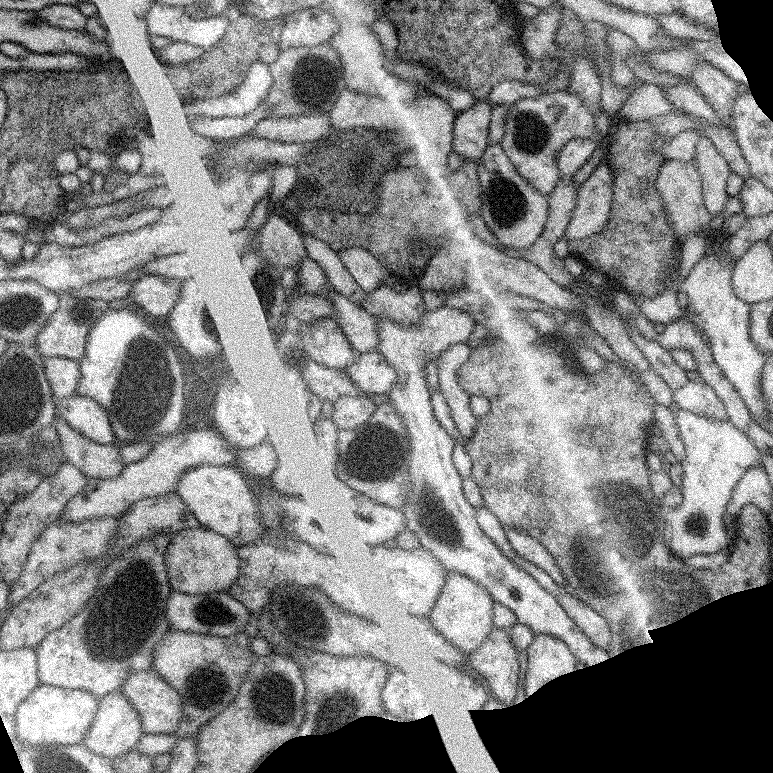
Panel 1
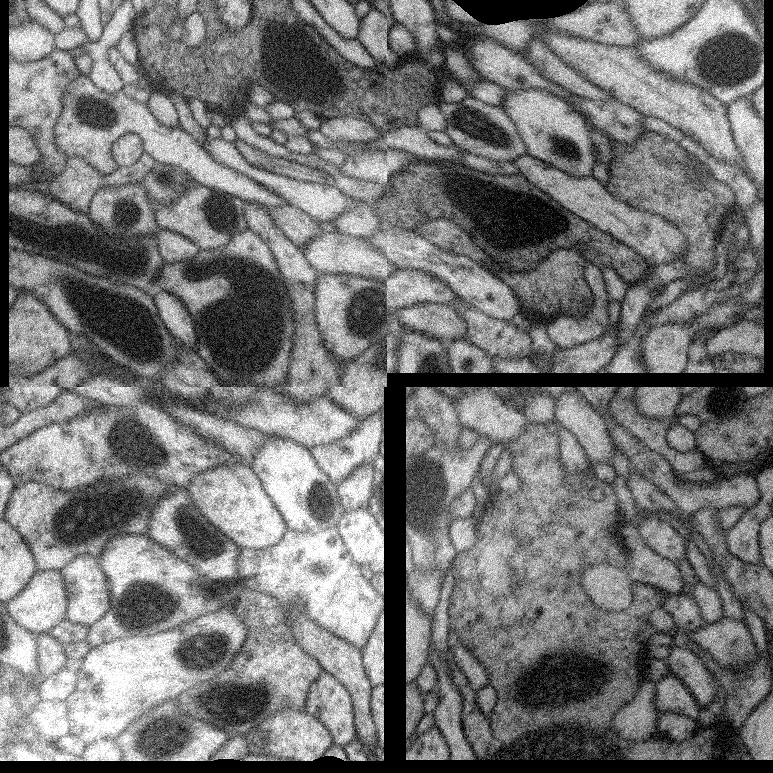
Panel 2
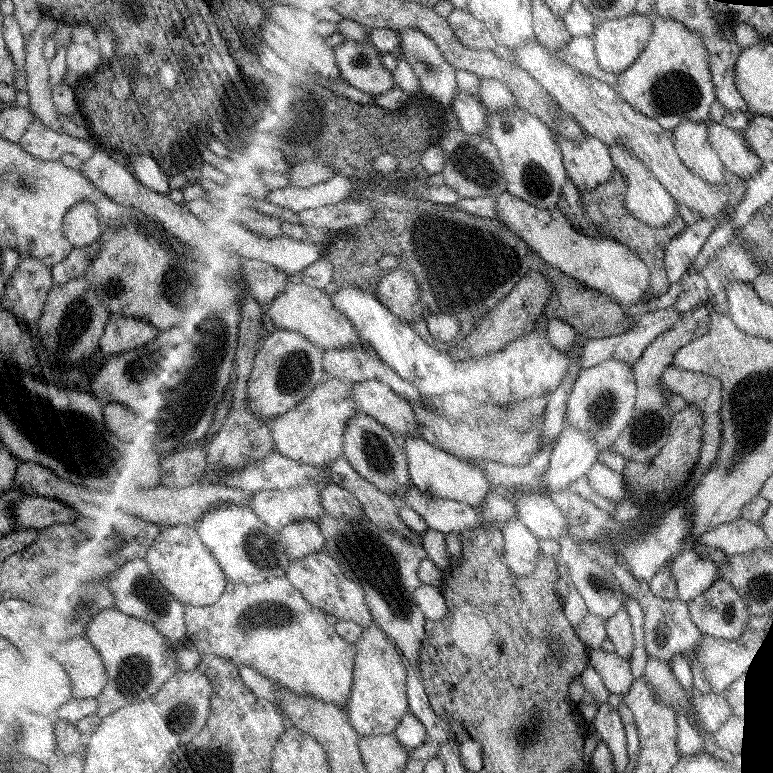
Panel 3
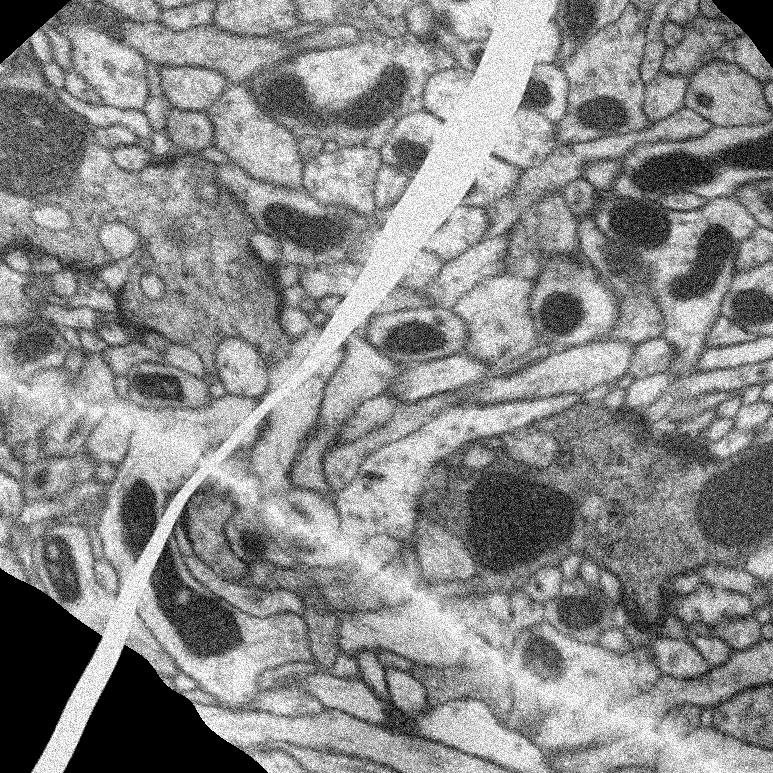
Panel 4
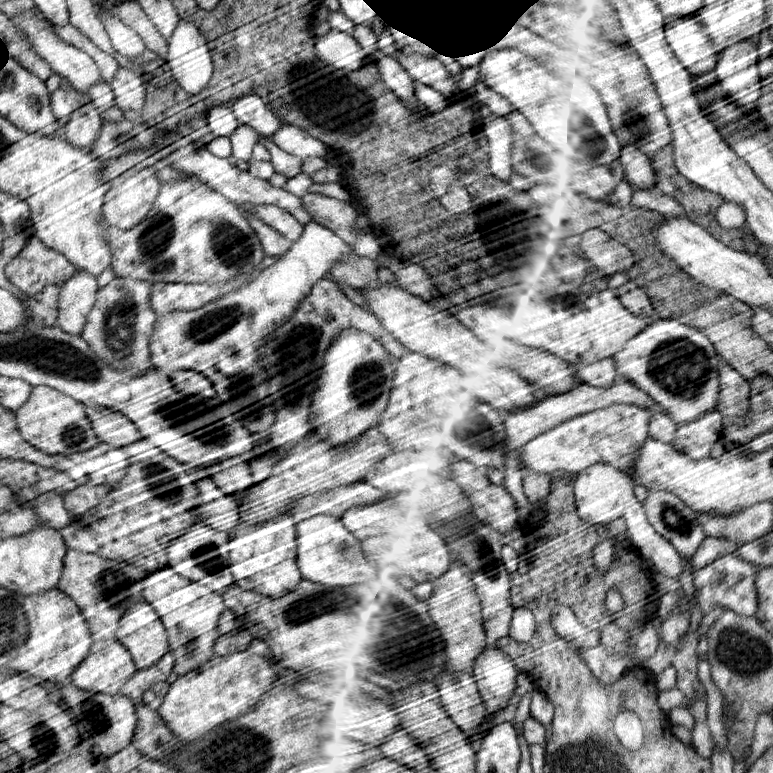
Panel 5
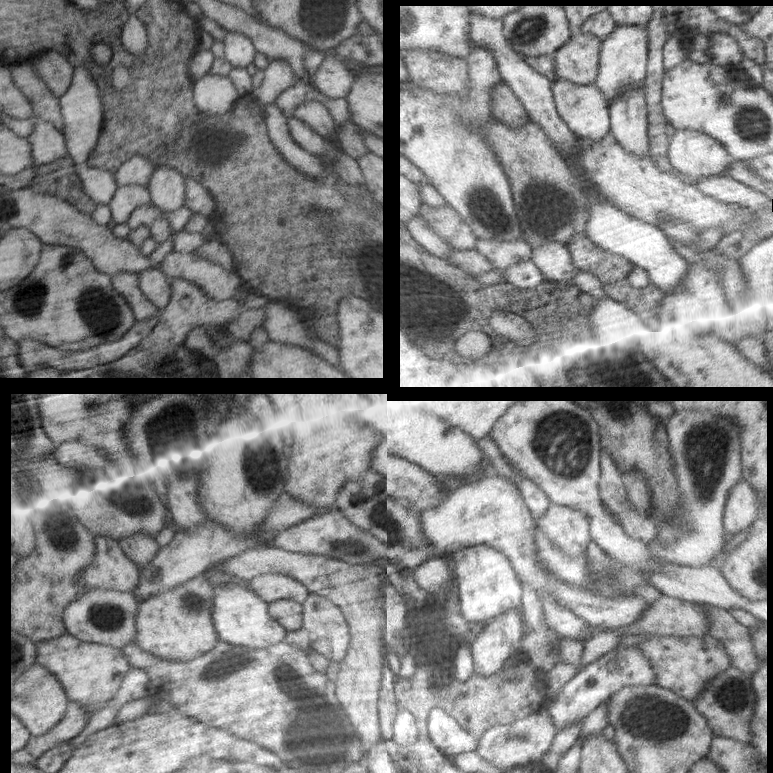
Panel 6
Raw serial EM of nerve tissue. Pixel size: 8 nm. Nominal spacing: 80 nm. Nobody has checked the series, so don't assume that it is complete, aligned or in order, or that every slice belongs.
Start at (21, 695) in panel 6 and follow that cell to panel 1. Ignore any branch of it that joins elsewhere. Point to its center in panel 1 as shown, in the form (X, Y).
(159, 703)

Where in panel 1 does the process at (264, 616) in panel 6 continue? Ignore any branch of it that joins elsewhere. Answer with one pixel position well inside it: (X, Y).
(220, 498)

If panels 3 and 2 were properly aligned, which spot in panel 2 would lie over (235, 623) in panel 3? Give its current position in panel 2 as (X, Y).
(286, 574)

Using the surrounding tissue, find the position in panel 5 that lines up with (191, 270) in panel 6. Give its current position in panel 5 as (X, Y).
(319, 215)

